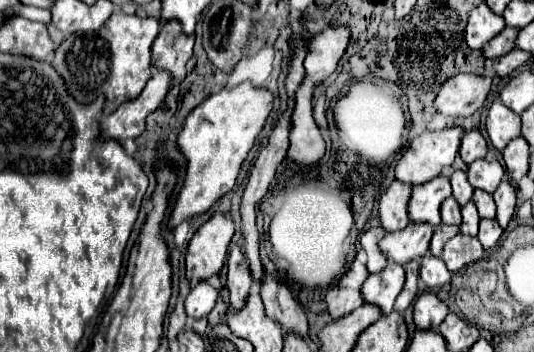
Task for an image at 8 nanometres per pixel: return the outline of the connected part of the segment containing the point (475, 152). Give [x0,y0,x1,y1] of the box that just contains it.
[459,131,489,165]

